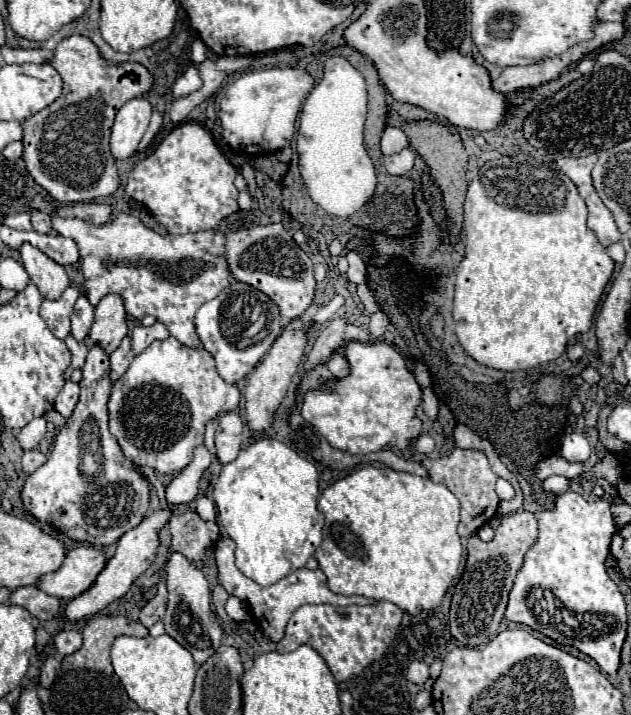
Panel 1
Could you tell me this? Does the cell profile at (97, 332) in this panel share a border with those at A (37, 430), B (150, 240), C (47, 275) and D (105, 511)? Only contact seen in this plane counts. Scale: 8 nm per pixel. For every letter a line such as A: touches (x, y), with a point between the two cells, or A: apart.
A: apart
B: touches (122, 302)
C: apart
D: touches (99, 346)

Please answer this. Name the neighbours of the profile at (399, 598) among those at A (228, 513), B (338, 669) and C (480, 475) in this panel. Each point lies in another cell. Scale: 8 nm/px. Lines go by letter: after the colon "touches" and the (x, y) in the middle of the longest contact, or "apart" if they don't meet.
A: touches (323, 521)
B: touches (394, 604)
C: touches (458, 502)

